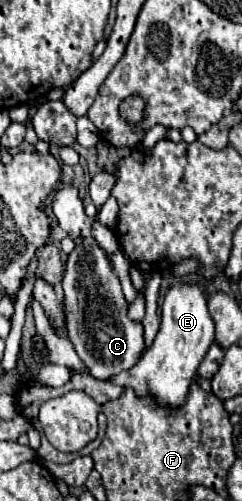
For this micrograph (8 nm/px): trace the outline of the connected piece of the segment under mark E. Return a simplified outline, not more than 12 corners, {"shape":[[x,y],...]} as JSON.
{"shape":[[176,283],[152,347],[112,383],[182,405],[214,343],[208,295]]}

